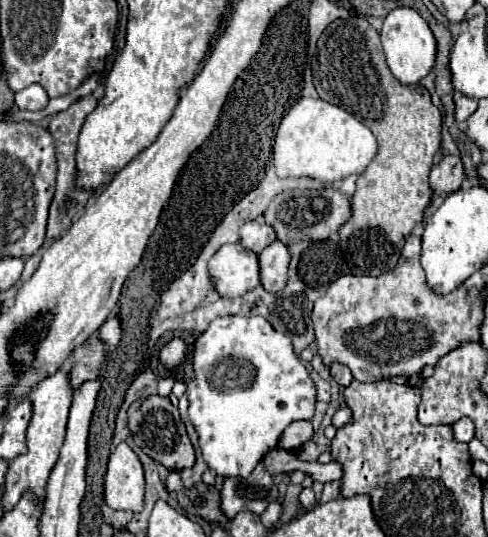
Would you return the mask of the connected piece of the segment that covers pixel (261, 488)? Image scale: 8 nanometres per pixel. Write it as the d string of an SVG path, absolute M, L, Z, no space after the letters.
M263 463L249 477L227 477L221 487L221 511L233 519L239 511L261 515L277 499L277 485Z

